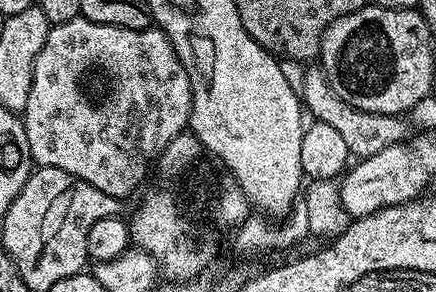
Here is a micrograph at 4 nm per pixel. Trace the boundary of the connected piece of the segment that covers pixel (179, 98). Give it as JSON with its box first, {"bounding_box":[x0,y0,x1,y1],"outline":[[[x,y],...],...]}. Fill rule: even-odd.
{"bounding_box":[24,17,192,200],"outline":[[[76,17],[67,22],[51,25],[48,40],[44,40],[44,48],[40,48],[40,56],[36,56],[32,88],[28,92],[28,104],[24,111],[26,135],[30,145],[31,159],[38,166],[60,168],[64,172],[76,175],[80,180],[92,184],[92,188],[100,188],[108,196],[125,200],[146,178],[150,165],[155,165],[156,159],[176,136],[180,136],[190,125],[192,112],[192,92],[190,91],[190,74],[179,60],[174,45],[160,28],[148,30],[133,30],[132,28],[116,28],[108,24],[96,24],[84,17]]]}

